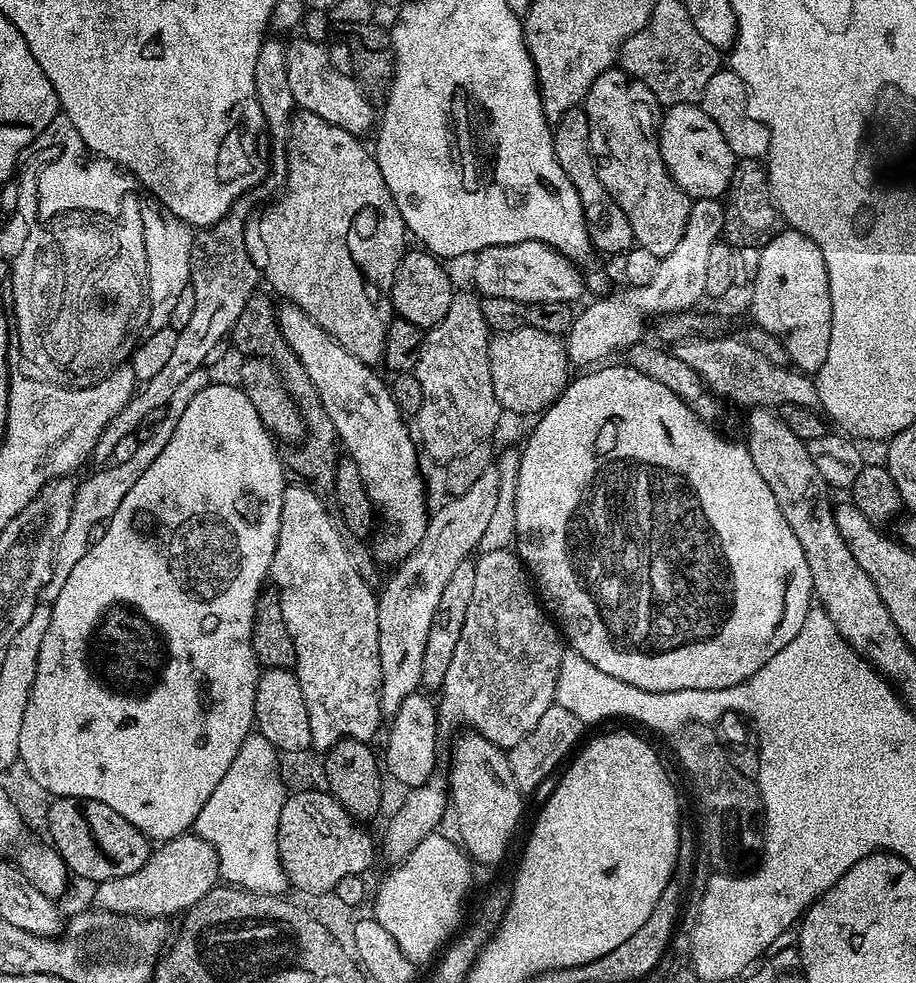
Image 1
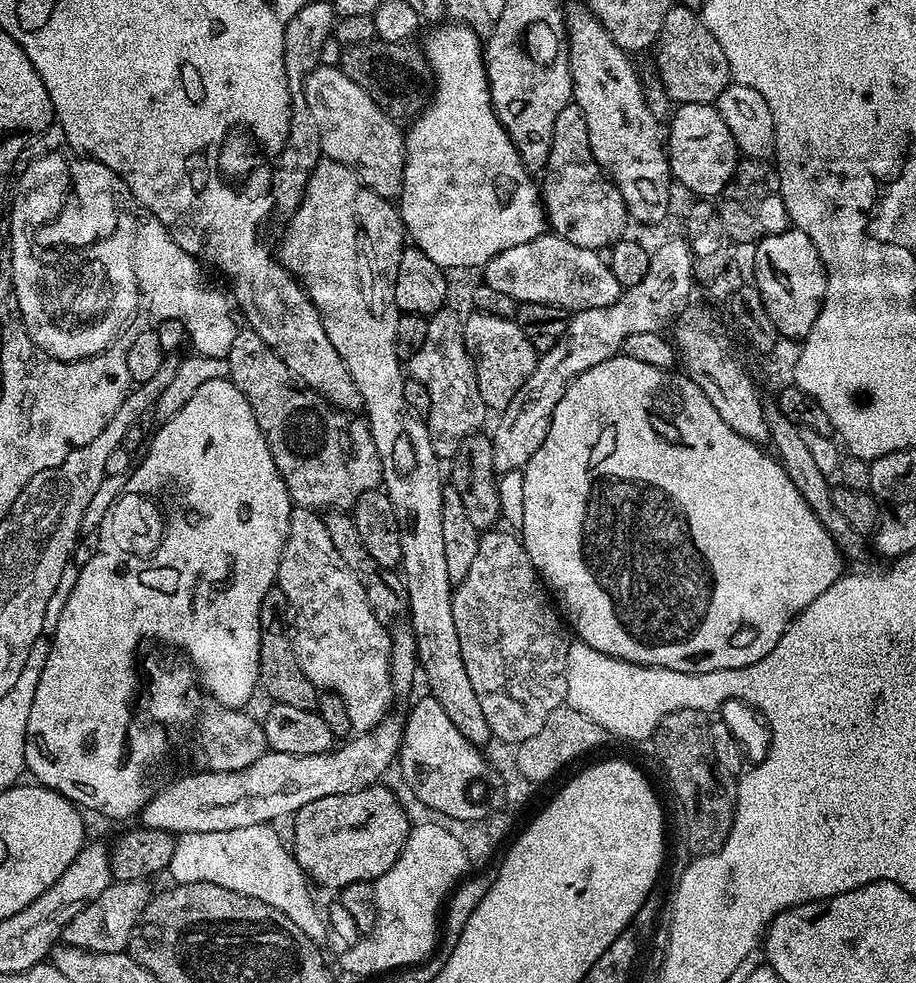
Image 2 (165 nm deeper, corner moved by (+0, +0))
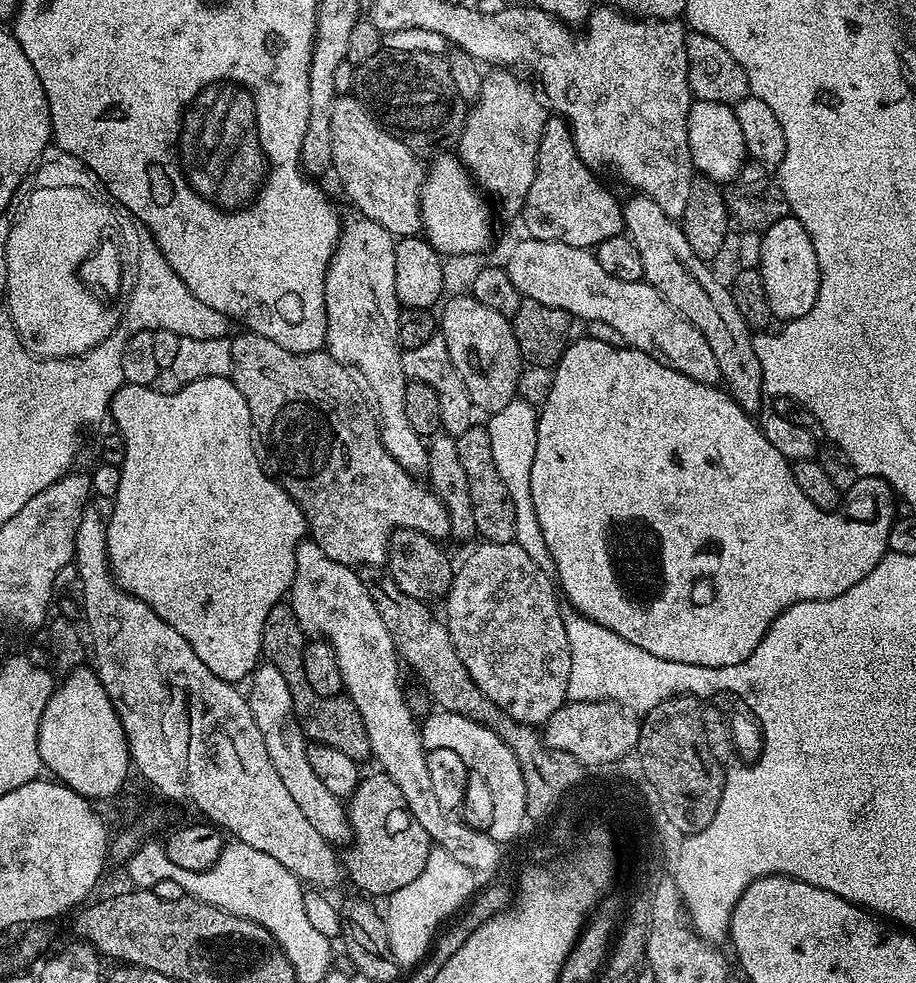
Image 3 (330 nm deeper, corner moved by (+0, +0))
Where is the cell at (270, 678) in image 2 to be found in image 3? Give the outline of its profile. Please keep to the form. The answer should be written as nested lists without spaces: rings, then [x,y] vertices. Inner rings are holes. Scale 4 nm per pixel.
[[[281,602],[272,607],[270,614],[266,614],[266,622],[262,626],[262,646],[260,647],[260,651],[263,659],[267,661],[267,663],[278,666],[278,671],[281,672],[282,678],[286,678],[286,686],[290,686],[290,694],[294,698],[294,714],[302,726],[305,737],[307,737],[309,741],[317,744],[334,746],[334,750],[342,750],[342,754],[346,754],[352,760],[357,762],[363,761],[363,756],[365,755],[367,757],[369,755],[370,745],[362,718],[358,714],[354,702],[349,700],[347,695],[319,696],[318,694],[314,694],[310,682],[306,682],[306,670],[304,669],[305,643],[306,633],[302,630],[302,626],[294,614],[291,603]]]

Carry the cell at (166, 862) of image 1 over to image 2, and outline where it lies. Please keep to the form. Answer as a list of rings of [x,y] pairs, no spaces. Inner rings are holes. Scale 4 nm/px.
[[[142,880],[113,882],[94,902],[90,902],[90,906],[86,906],[86,910],[82,910],[64,927],[63,943],[71,944],[73,948],[81,948],[87,952],[102,954],[125,951],[130,934],[148,905],[150,899],[148,886]]]

